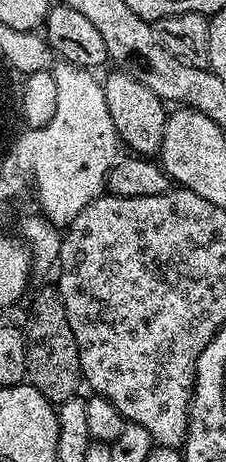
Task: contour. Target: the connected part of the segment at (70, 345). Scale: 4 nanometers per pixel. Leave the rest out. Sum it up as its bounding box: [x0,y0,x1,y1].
[26,289,82,406]

